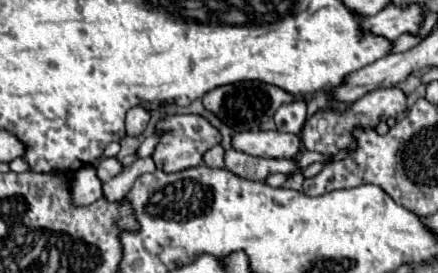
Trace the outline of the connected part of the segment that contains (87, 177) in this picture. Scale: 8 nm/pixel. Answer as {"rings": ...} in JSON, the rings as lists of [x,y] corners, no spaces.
{"rings":[[[85,166],[79,170],[79,180],[71,182],[71,196],[75,206],[89,206],[103,196],[103,182],[97,178],[95,166]]]}

